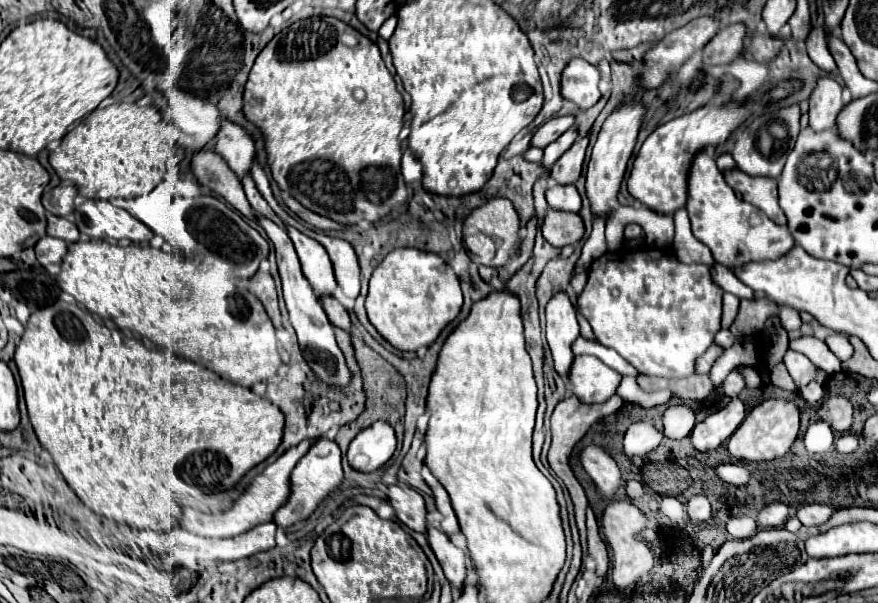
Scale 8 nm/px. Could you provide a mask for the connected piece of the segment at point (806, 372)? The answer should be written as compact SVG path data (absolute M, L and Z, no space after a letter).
M788 349L784 355L784 364L798 389L815 380L822 386L829 380L829 374L814 365L802 353Z

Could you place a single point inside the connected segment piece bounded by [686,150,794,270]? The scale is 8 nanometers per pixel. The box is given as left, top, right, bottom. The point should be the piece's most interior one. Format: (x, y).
(736, 233)

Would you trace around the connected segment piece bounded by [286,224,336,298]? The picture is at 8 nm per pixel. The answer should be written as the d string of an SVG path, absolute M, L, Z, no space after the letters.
M286 224L286 232L290 236L290 240L294 242L294 248L298 252L300 264L302 264L302 272L308 278L308 282L312 284L316 296L326 296L326 294L334 294L336 288L336 278L332 272L332 262L326 254L326 250L314 242L312 238L304 236L300 230L292 228Z

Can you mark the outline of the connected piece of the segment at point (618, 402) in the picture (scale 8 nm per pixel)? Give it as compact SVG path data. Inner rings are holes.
M570 396L570 398L564 398L562 402L558 402L556 410L552 412L552 420L550 420L550 426L552 426L552 444L550 444L550 450L548 450L548 464L550 464L550 468L554 470L554 474L556 474L558 478L562 478L562 482L566 484L566 488L568 488L568 492L570 492L570 498L572 498L572 504L574 504L574 518L576 518L576 526L580 536L583 556L588 554L586 528L588 500L586 500L584 488L582 488L580 482L574 478L574 474L572 474L572 470L570 470L570 466L568 466L568 458L570 458L570 452L572 452L574 444L586 434L586 430L588 430L598 418L616 412L620 406L622 406L622 398L618 398L618 396L612 396L610 400L606 400L606 402L602 402L602 404L586 404L586 402L582 402L578 396Z

